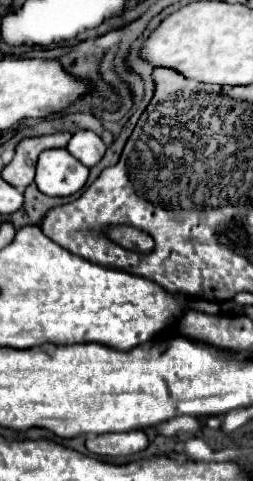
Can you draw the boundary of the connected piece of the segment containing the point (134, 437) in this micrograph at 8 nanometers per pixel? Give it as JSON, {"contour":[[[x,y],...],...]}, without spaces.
{"contour":[[[131,430],[123,434],[101,434],[101,436],[89,436],[85,440],[85,446],[89,452],[97,456],[131,456],[135,452],[141,452],[149,446],[149,440],[145,432]]]}

